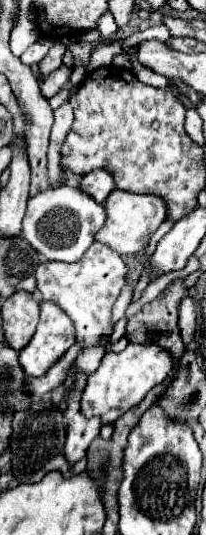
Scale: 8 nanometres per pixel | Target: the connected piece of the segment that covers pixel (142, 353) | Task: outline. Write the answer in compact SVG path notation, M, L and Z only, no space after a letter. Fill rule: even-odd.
M129 343L119 353L105 353L99 369L87 379L87 385L81 395L81 411L87 419L99 417L103 425L111 425L125 411L139 405L141 399L149 393L149 389L163 383L169 371L171 371L171 355L153 343L147 345Z

